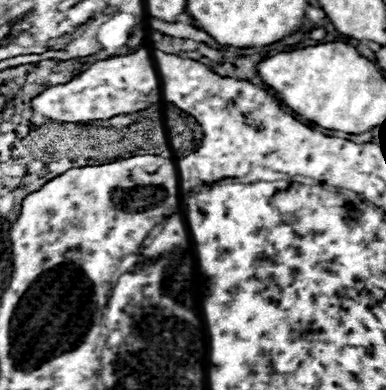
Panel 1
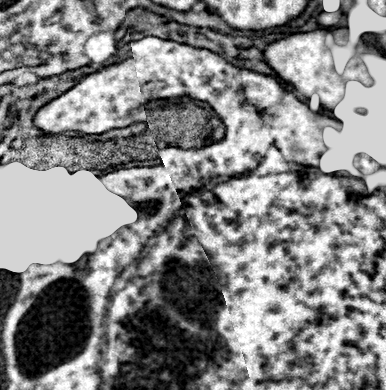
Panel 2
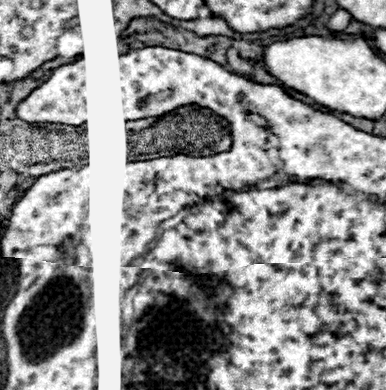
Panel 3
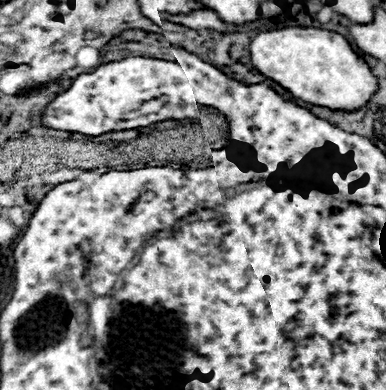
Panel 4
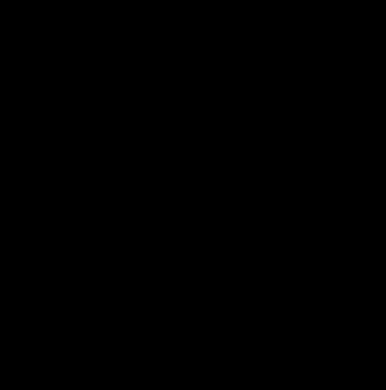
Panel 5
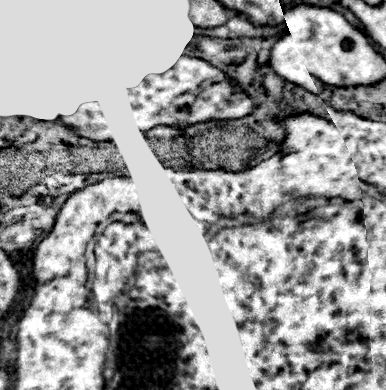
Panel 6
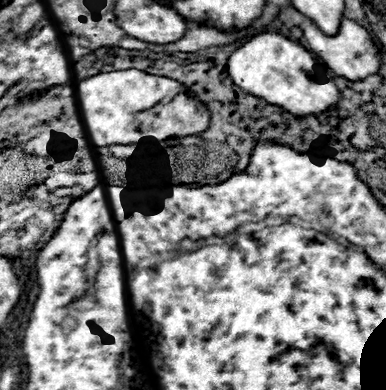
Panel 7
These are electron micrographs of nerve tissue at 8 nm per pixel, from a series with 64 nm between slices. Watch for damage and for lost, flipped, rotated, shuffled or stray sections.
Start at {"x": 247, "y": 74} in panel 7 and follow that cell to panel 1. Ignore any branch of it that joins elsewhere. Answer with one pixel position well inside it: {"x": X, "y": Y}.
{"x": 330, "y": 84}

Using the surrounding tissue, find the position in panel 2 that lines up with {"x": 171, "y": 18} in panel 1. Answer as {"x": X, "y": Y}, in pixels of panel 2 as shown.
{"x": 185, "y": 7}

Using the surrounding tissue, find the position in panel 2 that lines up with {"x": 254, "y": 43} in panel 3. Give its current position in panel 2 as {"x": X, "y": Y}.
{"x": 252, "y": 35}

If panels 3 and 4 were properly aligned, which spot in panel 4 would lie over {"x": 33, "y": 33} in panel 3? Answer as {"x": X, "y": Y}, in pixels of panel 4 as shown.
{"x": 53, "y": 41}

